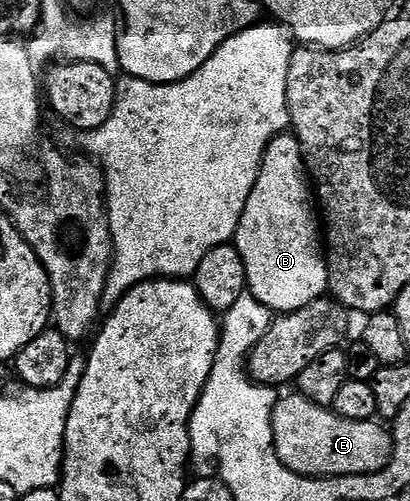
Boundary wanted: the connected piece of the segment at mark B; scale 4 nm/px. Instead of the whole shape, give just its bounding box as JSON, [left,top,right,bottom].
[232,134,330,313]

